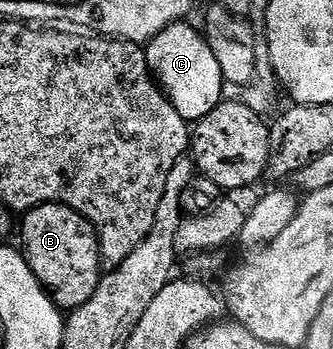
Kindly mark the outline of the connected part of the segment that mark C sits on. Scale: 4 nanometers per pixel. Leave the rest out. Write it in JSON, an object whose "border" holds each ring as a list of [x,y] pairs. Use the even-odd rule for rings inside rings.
{"border":[[[180,22],[170,24],[161,34],[154,36],[146,45],[147,66],[152,76],[155,77],[160,88],[167,94],[167,99],[181,114],[181,118],[188,122],[197,122],[205,118],[205,114],[212,112],[218,104],[224,99],[225,81],[221,74],[221,65],[217,63],[217,57],[214,56],[213,50],[209,50],[209,42],[202,31],[199,32],[191,22]]]}

